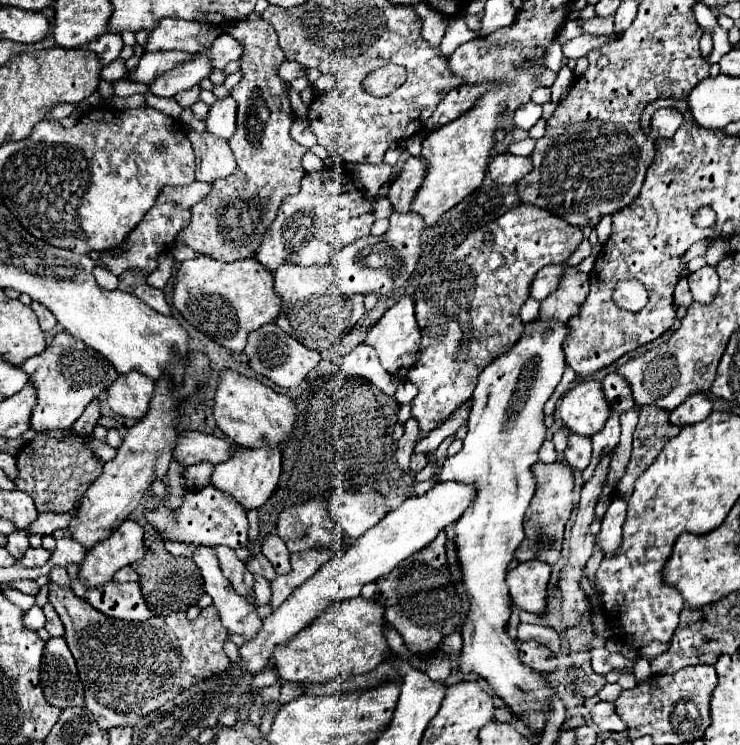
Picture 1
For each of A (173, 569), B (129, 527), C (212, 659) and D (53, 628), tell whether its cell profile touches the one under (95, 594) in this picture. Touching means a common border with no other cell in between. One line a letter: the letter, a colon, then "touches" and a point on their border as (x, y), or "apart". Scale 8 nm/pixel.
A: touches (144, 598)
B: touches (99, 585)
C: touches (113, 617)
D: apart

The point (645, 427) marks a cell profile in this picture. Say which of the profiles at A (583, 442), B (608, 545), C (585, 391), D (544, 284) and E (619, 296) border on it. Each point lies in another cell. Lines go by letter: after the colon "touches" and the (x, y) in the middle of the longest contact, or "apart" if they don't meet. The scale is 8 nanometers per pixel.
A: apart
B: touches (620, 498)
C: apart
D: apart
E: apart

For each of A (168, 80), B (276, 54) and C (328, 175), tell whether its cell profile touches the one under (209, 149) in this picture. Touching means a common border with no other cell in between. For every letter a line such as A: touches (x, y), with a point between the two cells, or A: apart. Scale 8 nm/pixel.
A: apart
B: touches (235, 163)
C: apart

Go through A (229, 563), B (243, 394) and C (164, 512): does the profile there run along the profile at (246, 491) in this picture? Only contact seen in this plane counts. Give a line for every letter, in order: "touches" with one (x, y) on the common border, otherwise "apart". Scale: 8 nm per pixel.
A: apart
B: touches (261, 445)
C: touches (230, 495)

